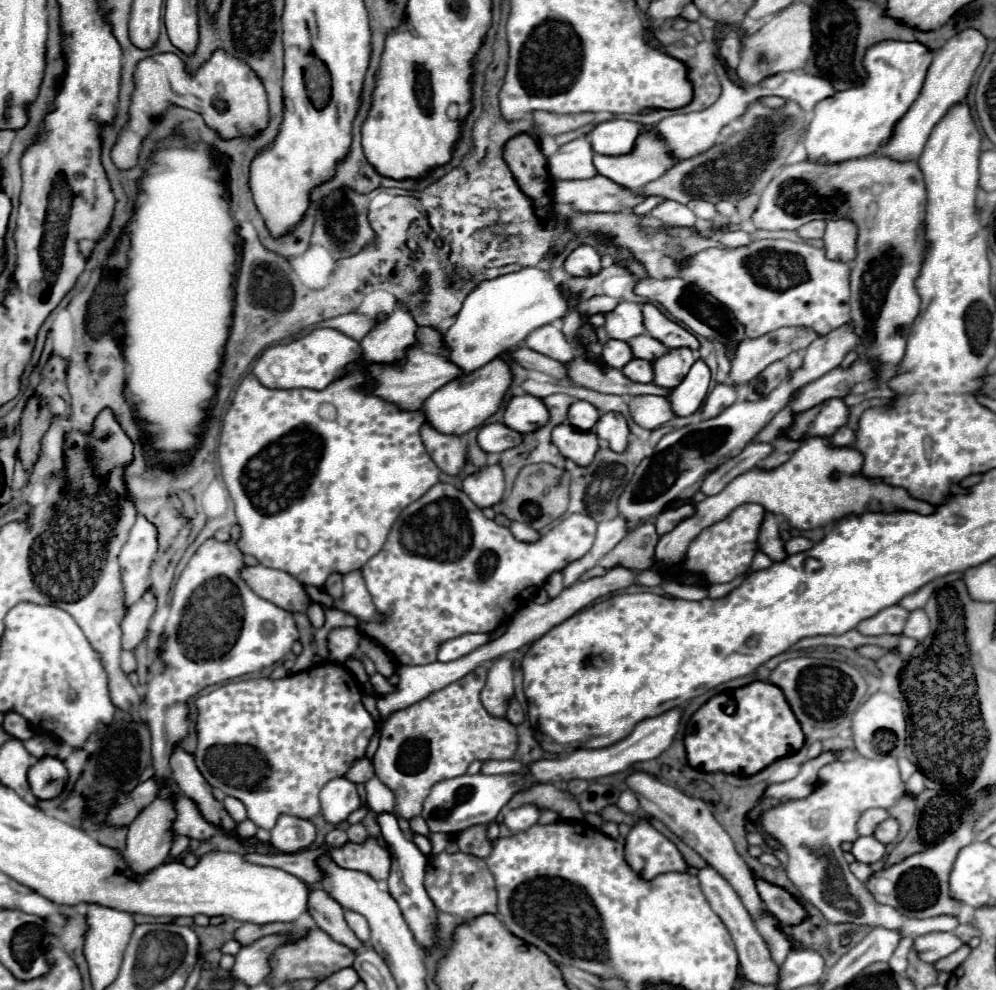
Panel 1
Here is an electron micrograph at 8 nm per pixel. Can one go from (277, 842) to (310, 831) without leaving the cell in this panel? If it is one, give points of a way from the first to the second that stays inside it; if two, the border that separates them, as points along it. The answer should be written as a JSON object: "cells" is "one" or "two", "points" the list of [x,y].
{"cells":"one","points":[[306,841]]}

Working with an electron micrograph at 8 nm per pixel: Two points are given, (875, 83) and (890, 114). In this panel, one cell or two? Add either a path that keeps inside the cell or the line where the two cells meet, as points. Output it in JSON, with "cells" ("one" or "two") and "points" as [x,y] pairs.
{"cells":"one","points":[[887,114]]}

